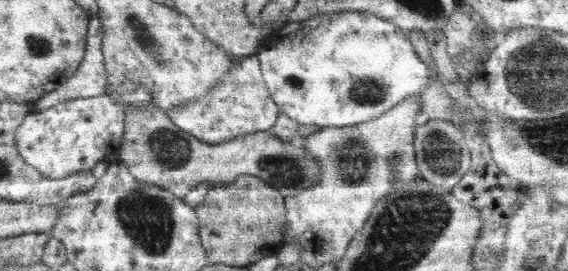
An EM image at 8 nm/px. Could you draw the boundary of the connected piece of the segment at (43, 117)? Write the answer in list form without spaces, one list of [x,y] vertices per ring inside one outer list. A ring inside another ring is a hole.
[[[106,94],[92,98],[74,98],[64,100],[40,112],[31,112],[16,130],[16,147],[29,166],[46,178],[67,178],[72,174],[91,171],[100,160],[108,160],[119,152],[121,140],[125,131],[125,110],[120,104],[113,102]]]

